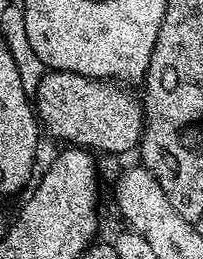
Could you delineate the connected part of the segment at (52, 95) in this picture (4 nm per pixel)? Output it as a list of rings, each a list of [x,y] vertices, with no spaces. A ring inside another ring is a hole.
[[[45,70],[44,76],[34,92],[34,111],[39,122],[56,139],[65,139],[65,144],[75,145],[80,149],[109,151],[112,155],[120,155],[123,151],[137,150],[140,134],[144,131],[145,106],[139,94],[132,91],[119,91],[115,82],[107,79],[91,79],[69,71]]]

